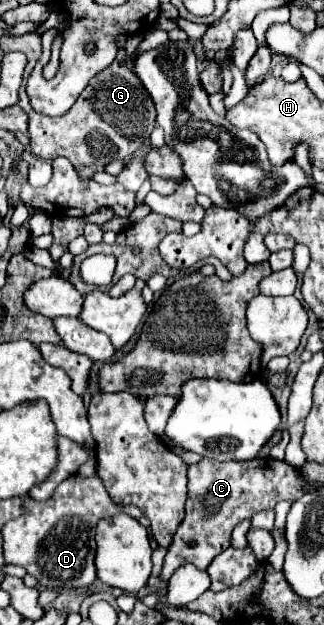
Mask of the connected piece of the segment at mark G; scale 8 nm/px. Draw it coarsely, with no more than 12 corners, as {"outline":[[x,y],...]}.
{"outline":[[121,45],[61,117],[29,115],[31,153],[83,181],[129,159],[157,117]]}

